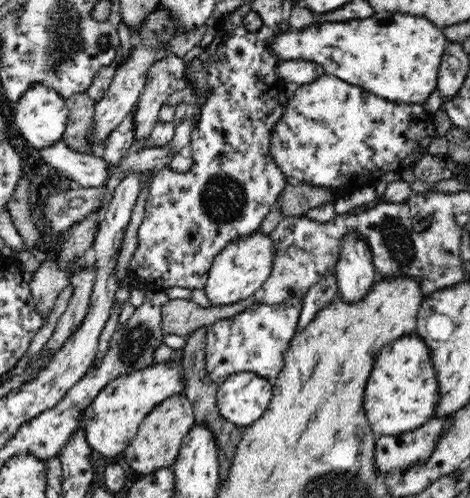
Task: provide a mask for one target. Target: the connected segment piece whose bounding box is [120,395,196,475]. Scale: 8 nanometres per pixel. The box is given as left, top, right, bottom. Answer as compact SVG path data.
M185 395L163 400L146 416L138 433L126 445L120 458L124 458L128 466L140 474L147 475L161 468L170 469L179 455L183 438L194 427L195 422L194 409Z

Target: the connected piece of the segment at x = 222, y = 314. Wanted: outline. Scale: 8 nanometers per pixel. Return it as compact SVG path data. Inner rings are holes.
M249 296L246 300L228 306L212 306L202 308L193 300L169 300L162 311L162 331L164 334L177 334L186 337L192 330L200 326L210 326L220 319L236 316L250 308L255 298Z

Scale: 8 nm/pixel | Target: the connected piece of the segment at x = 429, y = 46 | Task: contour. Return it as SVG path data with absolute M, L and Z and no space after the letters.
M380 12L366 20L313 24L303 31L283 32L270 40L266 49L282 61L308 60L324 67L325 74L336 76L366 91L398 104L422 104L436 91L441 58L449 43L430 20L418 16L404 16L392 12Z

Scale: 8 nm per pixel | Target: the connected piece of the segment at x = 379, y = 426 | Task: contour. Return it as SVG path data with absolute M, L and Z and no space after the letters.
M412 334L390 341L378 353L378 360L376 360L374 370L370 374L370 380L366 384L364 408L374 434L376 436L392 436L414 431L436 417L438 414L437 406L441 398L442 392L440 385L438 385L438 372L434 369L434 357L430 353L430 348L428 348L426 341L420 338L420 335Z

